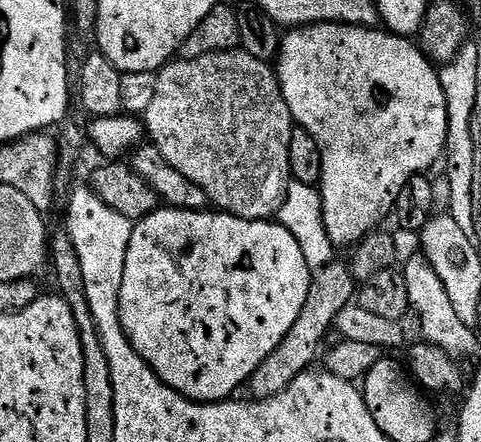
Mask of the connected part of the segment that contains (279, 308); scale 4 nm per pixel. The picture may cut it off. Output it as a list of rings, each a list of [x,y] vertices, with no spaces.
[[[159,208],[153,214],[148,214],[133,227],[131,244],[127,248],[127,264],[123,268],[123,288],[119,292],[119,316],[129,337],[129,343],[143,356],[143,360],[155,372],[155,376],[165,386],[175,388],[184,398],[193,402],[224,402],[232,399],[237,389],[244,387],[249,377],[279,348],[283,336],[291,332],[291,324],[299,320],[299,312],[303,312],[303,304],[307,304],[307,292],[311,288],[314,271],[309,270],[307,252],[299,248],[299,240],[287,232],[281,223],[276,220],[252,222],[246,218],[237,218],[233,214],[212,212],[205,210],[174,210],[172,208]]]

